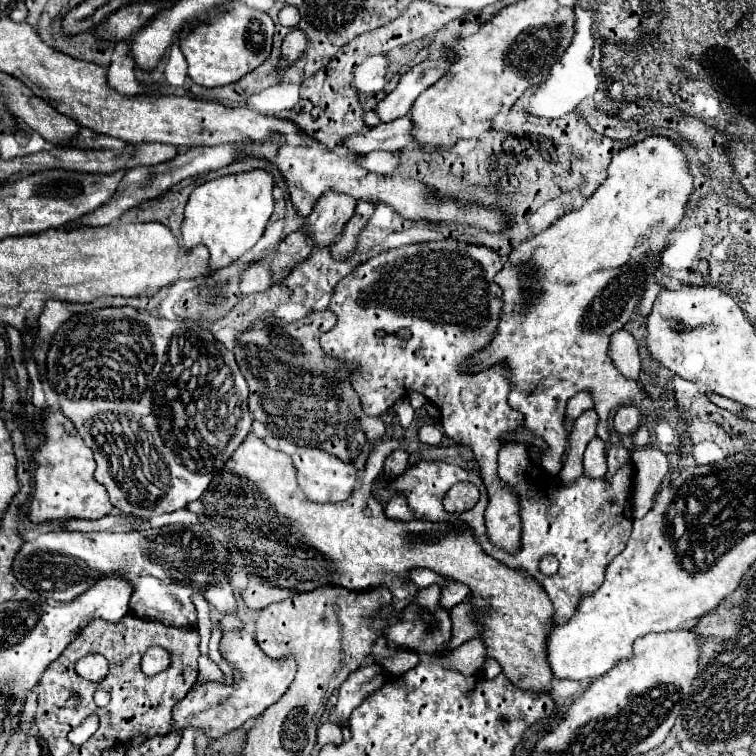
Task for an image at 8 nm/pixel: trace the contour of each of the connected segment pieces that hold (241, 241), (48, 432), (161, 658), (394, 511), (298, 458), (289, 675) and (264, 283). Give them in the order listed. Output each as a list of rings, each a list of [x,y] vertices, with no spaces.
[[[265,170],[229,174],[229,176],[223,176],[223,178],[217,178],[217,180],[203,182],[201,186],[197,186],[191,192],[189,202],[185,206],[185,218],[183,218],[183,224],[181,224],[181,246],[187,252],[193,250],[199,244],[207,246],[209,256],[211,256],[209,258],[211,274],[219,272],[219,270],[223,270],[231,264],[237,264],[241,260],[241,256],[247,250],[251,250],[265,232],[265,224],[267,224],[267,220],[273,212],[273,206],[275,206],[275,200],[271,198],[271,192],[273,192],[273,176]]]
[[[49,412],[43,416],[43,436],[45,444],[35,450],[35,492],[31,500],[29,520],[33,524],[41,522],[65,522],[73,518],[97,520],[111,512],[111,502],[105,488],[95,480],[95,460],[93,452],[85,446],[83,438],[71,426],[71,422],[59,412]]]
[[[151,646],[143,658],[141,658],[141,670],[147,674],[147,676],[153,676],[153,674],[159,674],[163,670],[167,670],[171,664],[171,656],[167,654],[165,648],[161,646]]]
[[[403,496],[391,498],[391,502],[387,502],[387,506],[385,506],[385,514],[395,520],[413,520],[413,514],[409,512]]]
[[[297,448],[297,452],[293,454],[293,462],[297,466],[299,486],[307,494],[307,498],[311,498],[311,502],[343,502],[357,488],[357,468],[353,464],[341,462],[337,456],[331,456],[319,448]]]
[[[231,630],[223,632],[223,638],[219,642],[219,652],[223,660],[233,668],[241,672],[239,680],[227,682],[215,682],[209,680],[205,684],[195,684],[183,700],[175,704],[175,710],[171,712],[171,732],[183,732],[185,728],[197,730],[197,734],[205,734],[207,742],[219,740],[221,736],[241,728],[247,720],[253,720],[261,716],[271,704],[275,704],[295,676],[295,660],[287,658],[283,662],[275,662],[267,658],[259,646],[255,646],[255,638],[247,630]]]
[[[253,264],[243,272],[243,280],[241,280],[243,294],[265,292],[269,288],[271,288],[271,278],[267,280],[267,264]]]

